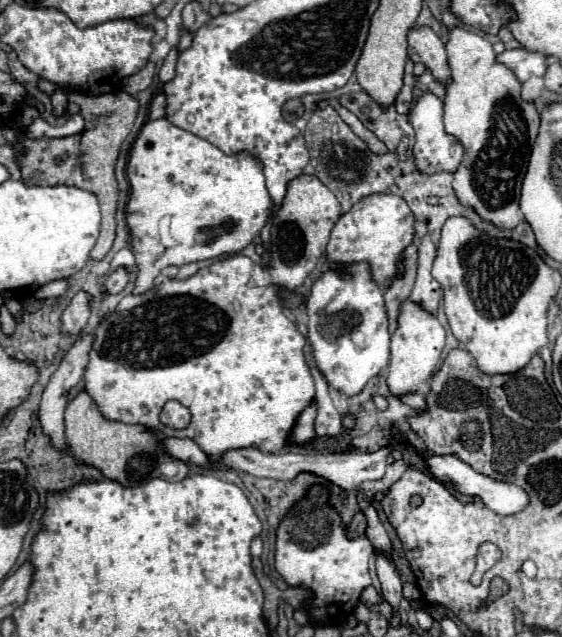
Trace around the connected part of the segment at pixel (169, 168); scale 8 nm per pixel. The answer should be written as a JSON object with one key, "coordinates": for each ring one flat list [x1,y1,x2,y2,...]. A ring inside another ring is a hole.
{"coordinates":[[166,118,148,120,128,158,126,176,130,182,130,198,126,204,126,224,132,236,132,250,136,256,136,282,132,294,144,294,154,286,154,278,166,266,182,266,188,262,220,258,224,254,238,254,264,228,274,210,274,202,264,186,262,162,248,152,224,154,214,144,174,126],[162,240,176,240,176,246,166,246]]}

